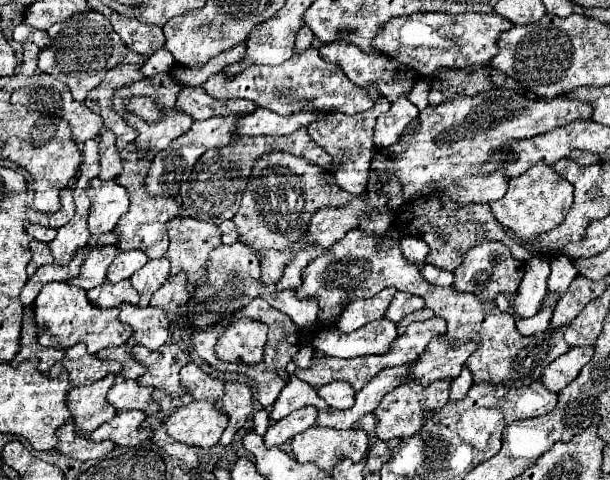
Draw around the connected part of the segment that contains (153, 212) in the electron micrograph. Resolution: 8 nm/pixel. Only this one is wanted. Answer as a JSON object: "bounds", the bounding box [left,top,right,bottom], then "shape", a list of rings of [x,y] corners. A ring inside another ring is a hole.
{"bounds":[113,142,181,258],"shape":[[[131,142],[131,146],[125,146],[121,150],[121,164],[123,164],[123,172],[115,178],[119,186],[127,188],[127,194],[129,194],[129,200],[131,200],[131,206],[129,210],[121,216],[119,224],[113,228],[113,232],[119,236],[119,250],[125,252],[125,250],[143,250],[149,258],[161,258],[169,246],[169,238],[165,238],[165,226],[171,218],[179,216],[181,214],[181,204],[175,202],[175,198],[151,198],[147,192],[145,192],[145,174],[151,166],[151,158],[145,158],[145,162],[141,162],[139,154],[137,154],[137,148],[135,148],[135,142]]]}

